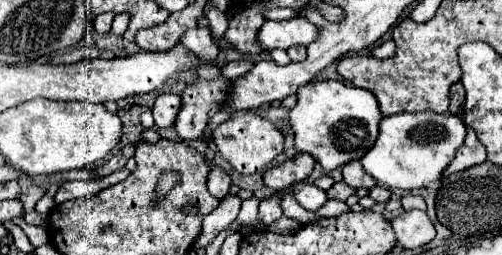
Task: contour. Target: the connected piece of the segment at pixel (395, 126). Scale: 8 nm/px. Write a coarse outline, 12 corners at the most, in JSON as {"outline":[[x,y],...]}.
{"outline":[[452,113],[384,117],[360,159],[388,189],[440,181],[466,137]]}

